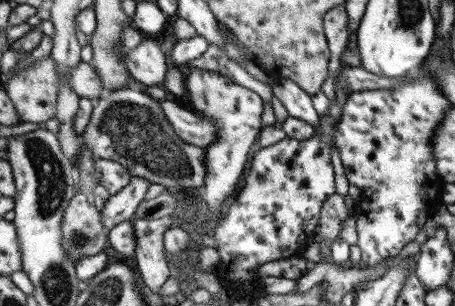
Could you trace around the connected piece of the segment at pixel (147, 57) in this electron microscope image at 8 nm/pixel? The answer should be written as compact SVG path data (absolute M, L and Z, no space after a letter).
M145 37L125 55L124 65L128 74L135 81L145 86L155 86L163 83L167 57L159 49L153 37Z

